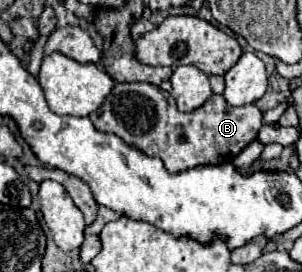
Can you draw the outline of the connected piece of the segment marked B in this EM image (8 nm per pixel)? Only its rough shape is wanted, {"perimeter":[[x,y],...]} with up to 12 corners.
{"perimeter":[[115,83],[89,119],[169,173],[233,161],[255,105],[183,113],[151,83]]}

